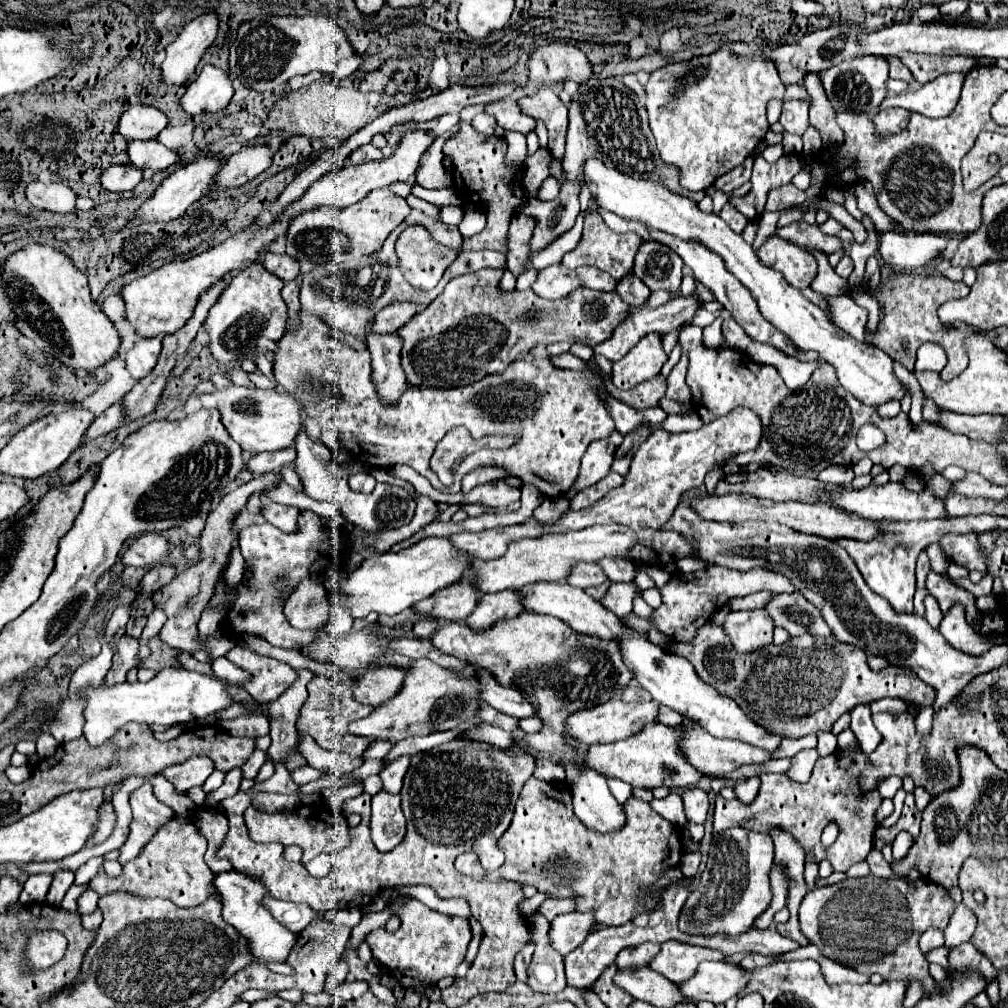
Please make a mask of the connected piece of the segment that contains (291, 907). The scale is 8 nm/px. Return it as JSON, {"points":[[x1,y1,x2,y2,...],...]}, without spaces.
{"points":[[265,896,265,900,261,900,261,904,265,908,269,908,271,916,281,918,281,924,291,930,293,934,299,934,305,926,311,924,311,920,317,918,317,912,313,912,309,906,305,904,293,904,293,902,281,902,277,898]]}

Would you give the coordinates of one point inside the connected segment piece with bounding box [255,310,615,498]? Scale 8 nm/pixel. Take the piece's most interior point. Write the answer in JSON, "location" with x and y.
{"location":[553,414]}

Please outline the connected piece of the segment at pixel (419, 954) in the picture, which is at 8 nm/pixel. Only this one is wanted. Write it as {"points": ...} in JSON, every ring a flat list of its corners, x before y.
{"points":[[409,900,399,908,397,916,401,918,401,928,393,934,387,930,373,930,367,936,367,944,373,952,373,958,391,970,393,978,403,988,418,992,436,984,442,975,455,975,456,969,465,958,467,944,471,940,471,928,467,918,453,918,441,912,425,908,419,900]]}

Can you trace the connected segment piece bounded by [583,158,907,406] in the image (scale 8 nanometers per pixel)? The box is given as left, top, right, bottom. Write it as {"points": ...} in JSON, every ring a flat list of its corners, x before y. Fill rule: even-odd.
{"points":[[589,158,583,164,583,176,589,184,593,184,593,196,599,206,623,218,639,220,645,226,675,234,683,240,697,240,717,252,725,260,727,268,751,290,761,314,781,332,785,332,799,350,815,350,819,352,821,360,835,366,841,386,857,400,867,406,879,406,887,400,901,400,905,396,907,388,895,378,893,360,883,350,869,346,867,342,853,340,853,336,845,336,845,332,833,326,825,312,809,302,797,288,793,288,785,280,785,276,781,276,781,272,761,264,761,260,757,260,757,252,741,238,741,234,733,232,729,224,721,220,721,216,705,214,703,210,699,210,697,202,669,190,661,182,635,180,631,176,625,176,623,172,617,172,615,168,607,168,597,158]]}

